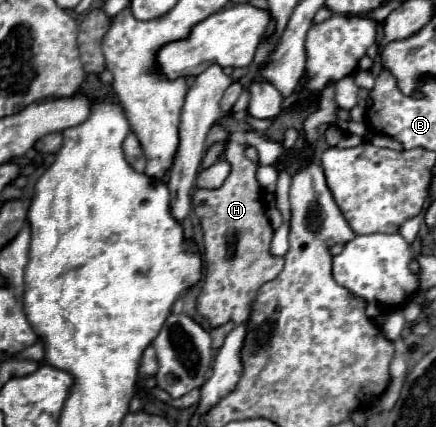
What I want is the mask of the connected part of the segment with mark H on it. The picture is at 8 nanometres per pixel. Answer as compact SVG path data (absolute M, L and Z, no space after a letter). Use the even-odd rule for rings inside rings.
M215 143L215 157L211 161L203 161L203 167L209 167L217 161L221 153L231 161L233 171L227 181L215 189L197 189L193 197L195 213L199 215L203 227L203 243L205 243L205 281L201 293L197 297L197 313L201 299L201 313L207 317L211 327L219 327L227 321L245 323L249 313L249 303L253 301L259 285L277 277L283 269L283 257L275 257L269 251L269 243L273 239L273 227L265 215L265 197L263 189L257 183L257 163L247 159L243 153L243 145Z

